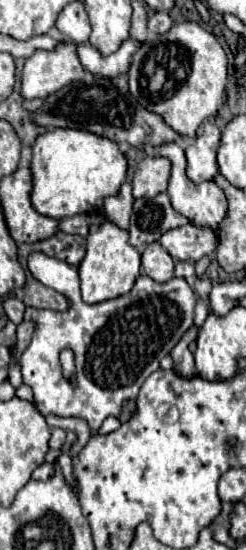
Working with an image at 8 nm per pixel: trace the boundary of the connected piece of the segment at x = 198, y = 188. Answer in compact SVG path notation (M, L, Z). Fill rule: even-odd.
M171 142L171 144L159 146L157 156L165 156L173 164L171 182L169 182L169 188L167 188L167 194L171 196L173 208L179 214L183 214L191 224L195 224L197 228L211 228L215 232L215 236L221 236L221 226L223 226L223 220L227 218L227 196L225 196L225 192L213 180L193 184L187 178L187 174L185 174L185 152L183 152L183 148L179 144Z

